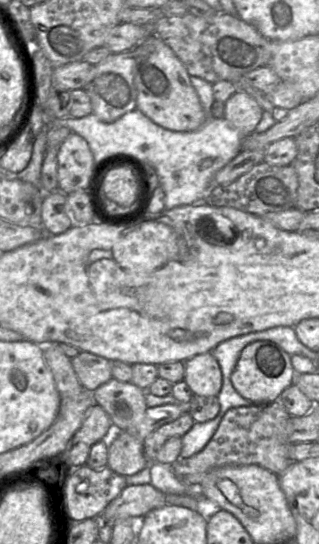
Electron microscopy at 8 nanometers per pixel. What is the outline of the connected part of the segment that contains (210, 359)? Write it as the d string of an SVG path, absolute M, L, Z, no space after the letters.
M211 352L184 362L184 381L194 396L217 396L222 386L222 372Z

